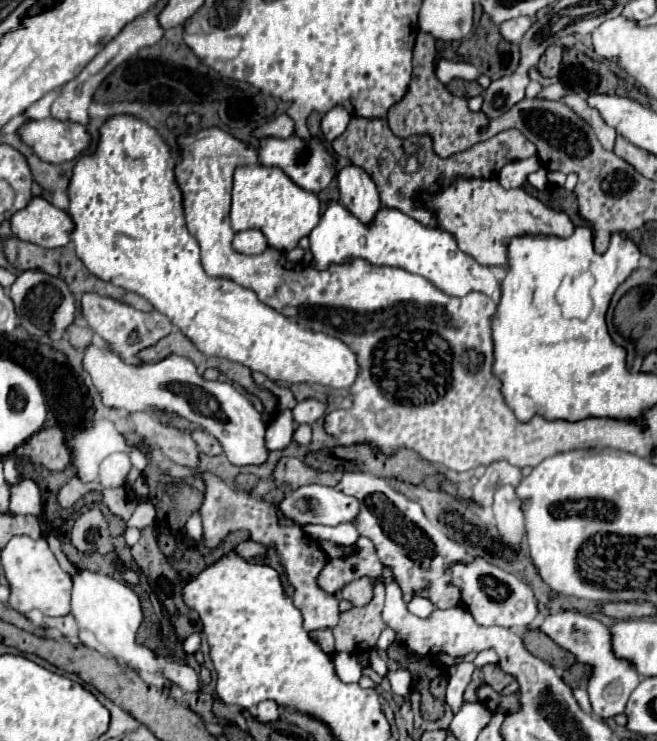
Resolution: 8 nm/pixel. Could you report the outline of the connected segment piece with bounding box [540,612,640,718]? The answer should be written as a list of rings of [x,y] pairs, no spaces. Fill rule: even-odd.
[[[558,612],[548,616],[540,624],[540,630],[548,634],[558,646],[572,652],[576,656],[576,662],[592,668],[588,678],[588,694],[590,694],[594,714],[600,718],[612,718],[616,714],[622,714],[632,690],[640,684],[640,674],[630,660],[618,658],[614,654],[610,628],[602,624],[600,620],[578,614],[578,612]]]

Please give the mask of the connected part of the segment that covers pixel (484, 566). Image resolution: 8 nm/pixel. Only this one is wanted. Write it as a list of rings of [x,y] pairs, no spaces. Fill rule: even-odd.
[[[482,556],[470,558],[470,562],[454,562],[450,566],[450,584],[460,588],[462,594],[462,604],[468,608],[468,612],[474,616],[474,620],[482,626],[530,626],[538,608],[536,608],[536,598],[532,588],[516,578],[510,572],[504,572],[502,568],[490,564]]]

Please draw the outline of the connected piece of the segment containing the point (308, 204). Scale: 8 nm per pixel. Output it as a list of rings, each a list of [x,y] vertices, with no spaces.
[[[238,166],[234,172],[230,220],[234,232],[258,228],[268,238],[270,248],[288,252],[298,246],[302,236],[308,236],[320,222],[320,200],[316,194],[296,186],[280,168],[274,166]]]

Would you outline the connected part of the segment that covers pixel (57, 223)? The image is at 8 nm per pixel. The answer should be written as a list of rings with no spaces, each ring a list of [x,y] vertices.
[[[32,198],[24,210],[10,218],[10,224],[16,238],[44,248],[68,246],[74,230],[72,218],[44,198]]]

